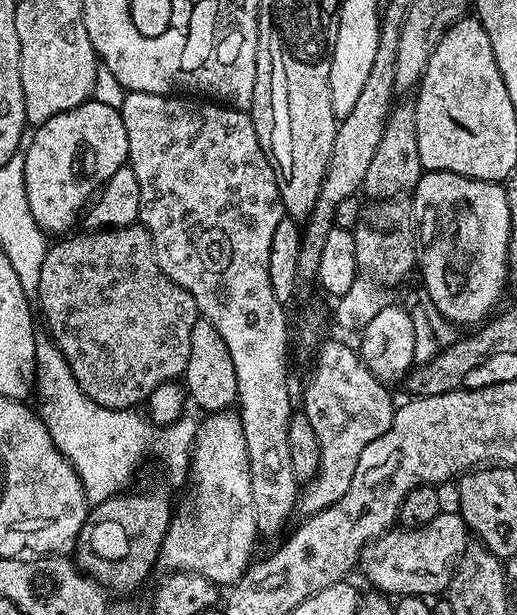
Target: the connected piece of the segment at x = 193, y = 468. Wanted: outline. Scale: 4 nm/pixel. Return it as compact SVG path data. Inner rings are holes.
M236 409L209 412L200 419L197 438L193 442L193 453L189 459L188 486L193 510L185 506L174 513L161 545L160 565L165 565L169 572L198 574L221 588L232 587L254 561L253 549L257 546L257 538L259 539L255 524L255 500L251 500L251 464L247 460L247 440L240 413Z

